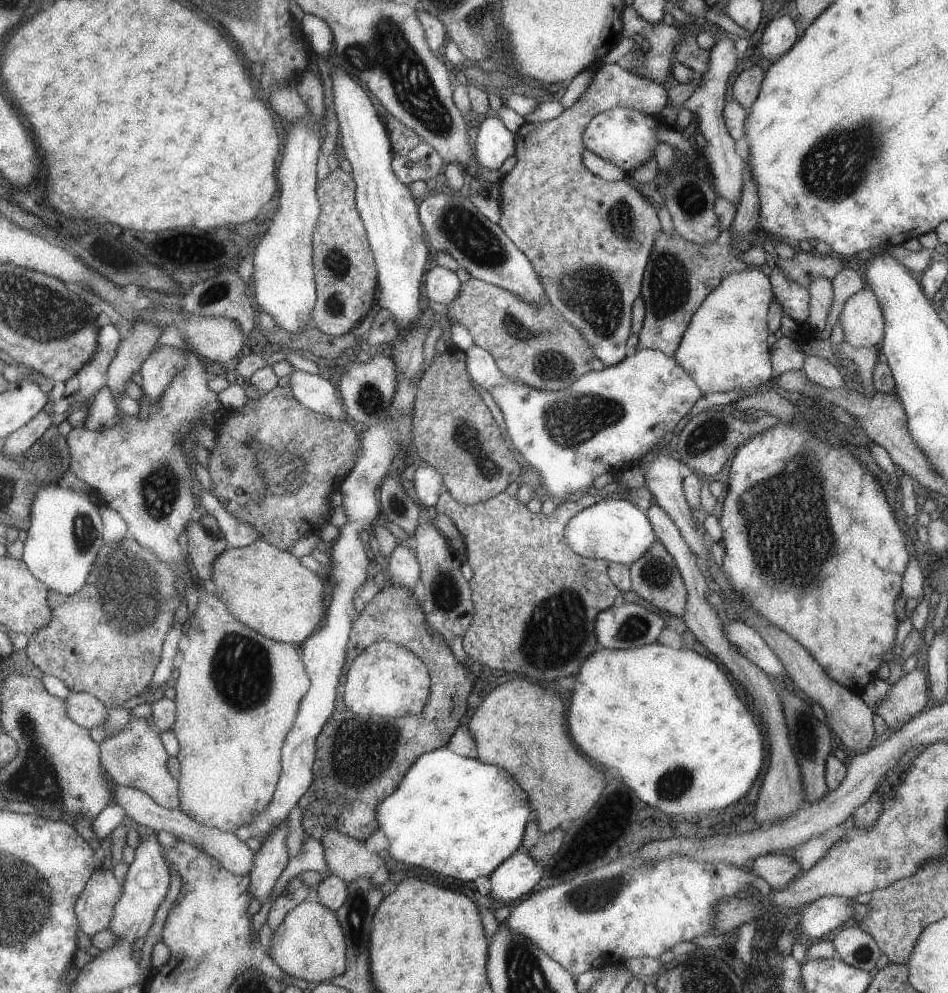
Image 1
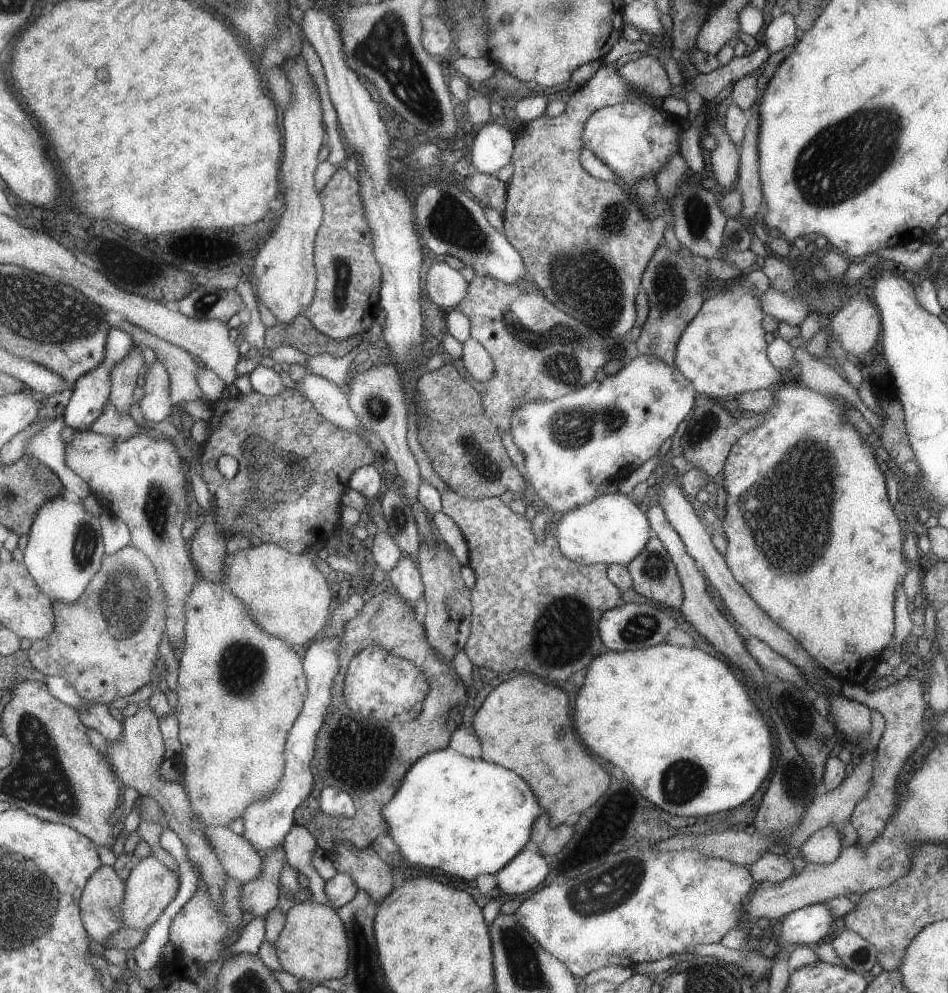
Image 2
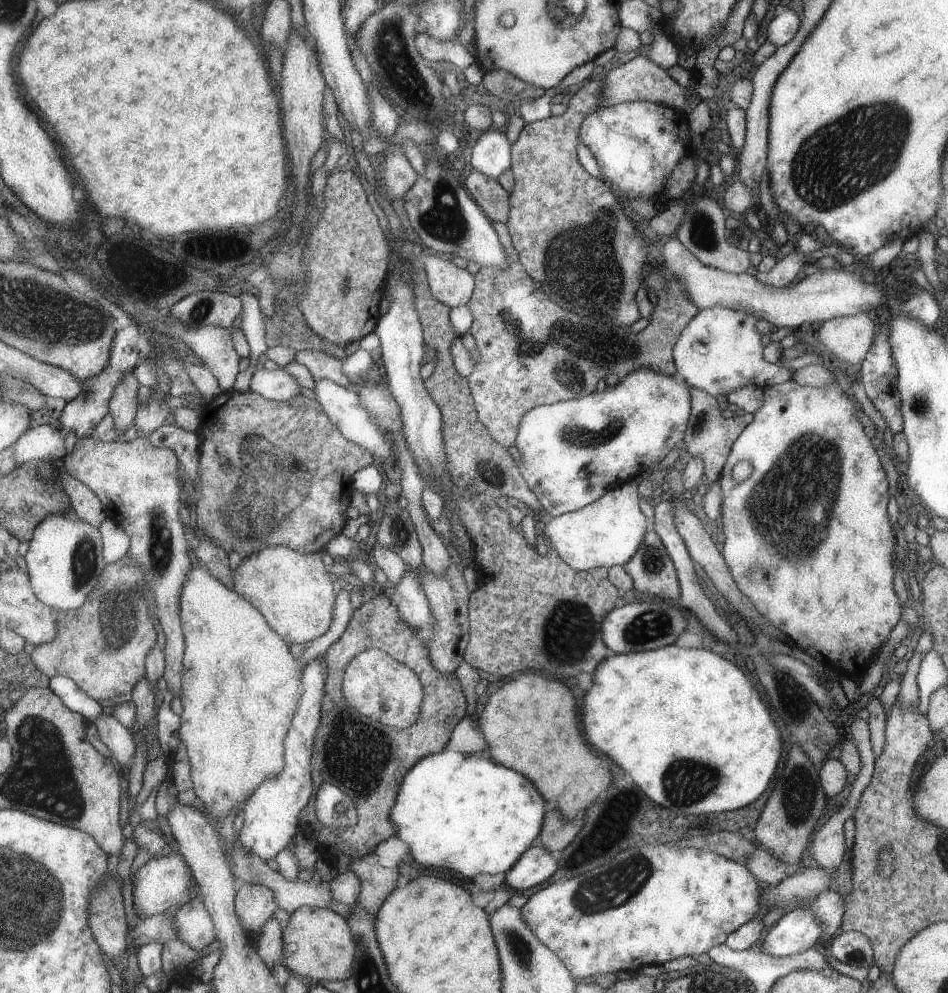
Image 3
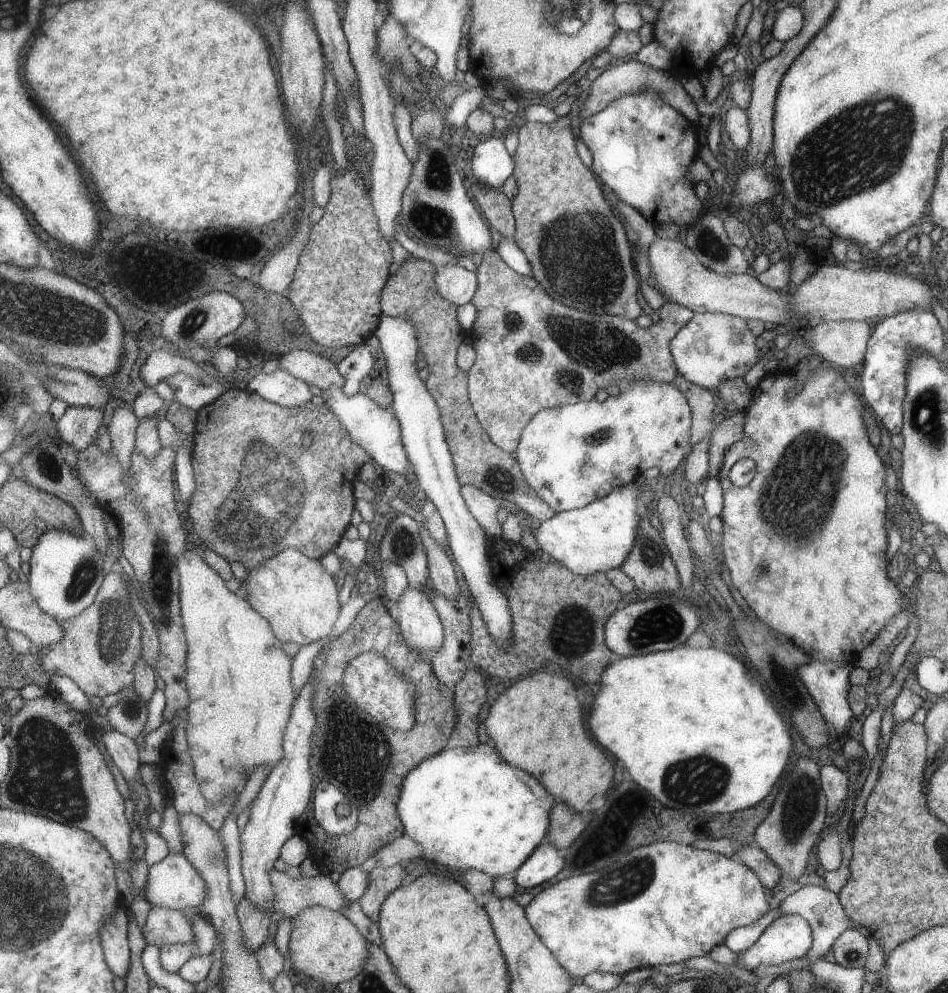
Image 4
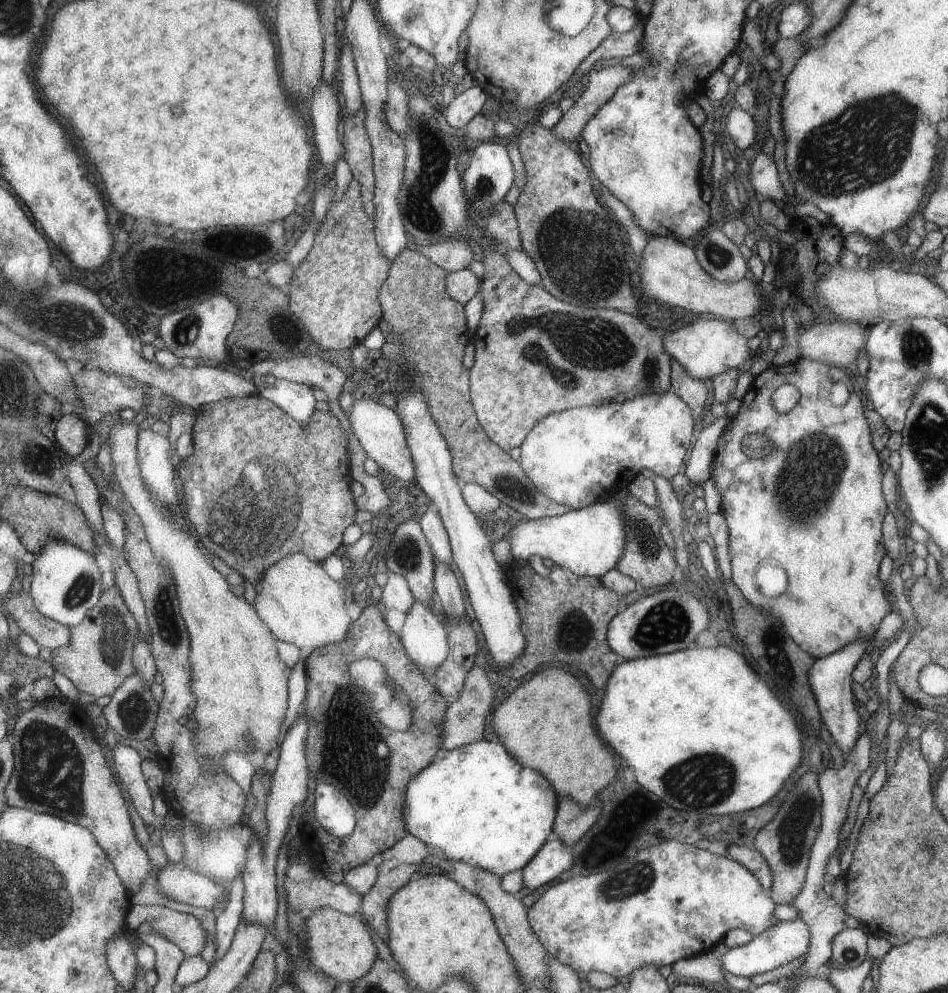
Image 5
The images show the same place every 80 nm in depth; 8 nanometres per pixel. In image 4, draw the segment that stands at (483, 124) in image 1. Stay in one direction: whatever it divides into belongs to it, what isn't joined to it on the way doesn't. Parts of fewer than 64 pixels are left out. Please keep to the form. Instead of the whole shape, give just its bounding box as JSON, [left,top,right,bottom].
[471,136,514,188]

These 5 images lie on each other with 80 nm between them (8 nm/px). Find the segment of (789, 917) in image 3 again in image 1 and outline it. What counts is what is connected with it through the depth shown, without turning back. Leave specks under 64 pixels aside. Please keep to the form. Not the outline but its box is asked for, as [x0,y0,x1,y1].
[796,895,856,938]

